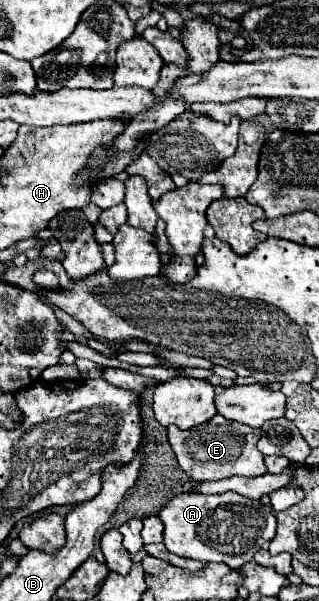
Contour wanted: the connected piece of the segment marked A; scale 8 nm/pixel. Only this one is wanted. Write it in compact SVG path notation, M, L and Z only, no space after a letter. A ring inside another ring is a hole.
M181 493L167 501L159 519L165 523L165 545L171 553L205 563L225 563L239 569L253 559L253 555L275 537L277 517L271 505L247 499L237 493L203 495Z

